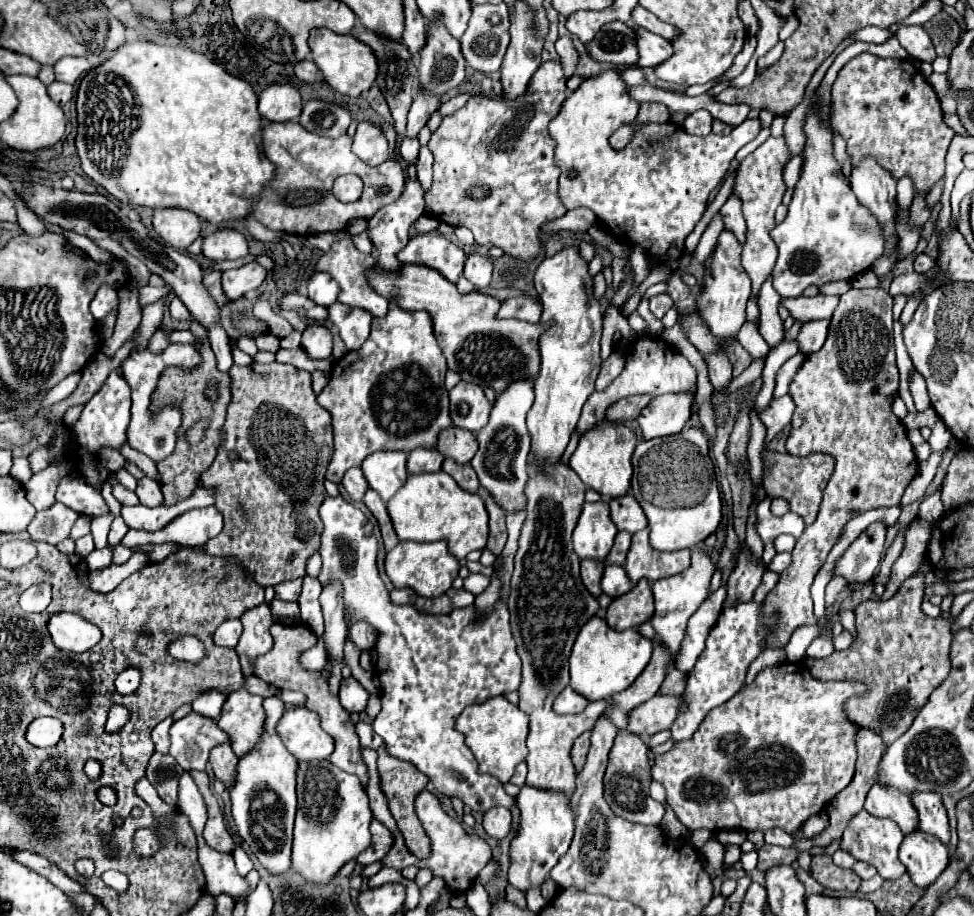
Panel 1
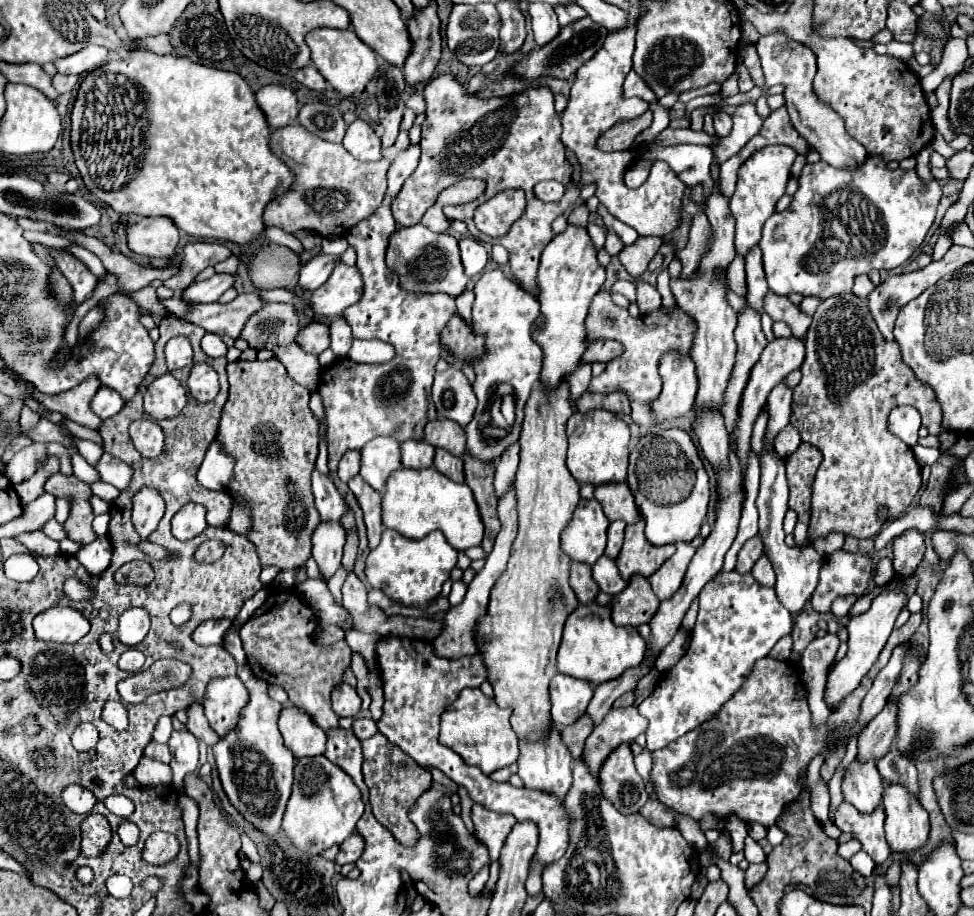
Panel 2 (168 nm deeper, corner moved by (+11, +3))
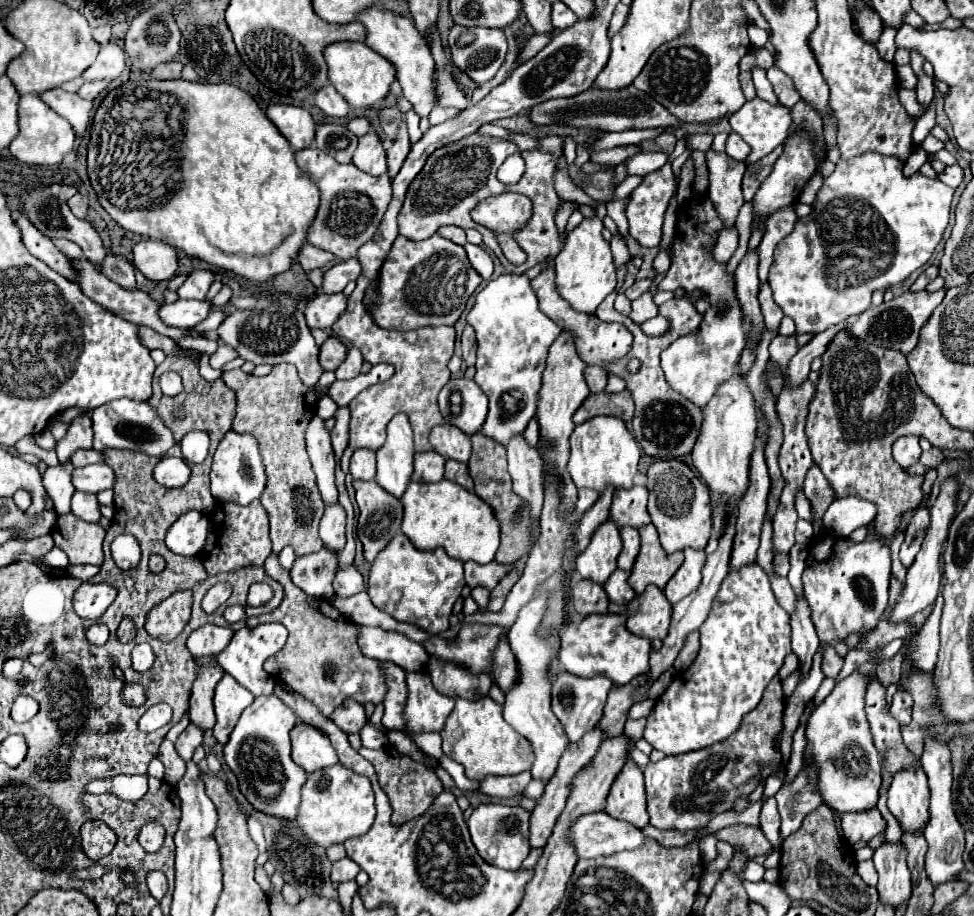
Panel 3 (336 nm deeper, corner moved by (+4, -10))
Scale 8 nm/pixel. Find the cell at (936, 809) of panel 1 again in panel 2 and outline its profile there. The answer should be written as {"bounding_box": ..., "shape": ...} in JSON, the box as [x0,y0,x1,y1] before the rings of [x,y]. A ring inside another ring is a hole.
{"bounding_box":[876,749,920,799],"shape":[[[890,749],[886,757],[882,757],[876,765],[886,785],[902,785],[904,789],[908,789],[910,795],[918,799],[920,795],[918,793],[918,773],[912,761],[902,757],[896,749]]]}

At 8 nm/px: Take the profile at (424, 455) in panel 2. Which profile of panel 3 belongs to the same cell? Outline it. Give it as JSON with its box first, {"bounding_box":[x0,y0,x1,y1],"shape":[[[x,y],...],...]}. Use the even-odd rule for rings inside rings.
{"bounding_box":[413,452,445,482],"shape":[[[421,452],[415,454],[415,472],[413,482],[439,482],[443,480],[445,458],[437,452]]]}

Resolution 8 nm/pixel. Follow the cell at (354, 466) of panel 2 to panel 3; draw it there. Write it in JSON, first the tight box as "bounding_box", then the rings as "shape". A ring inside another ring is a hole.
{"bounding_box":[351,448,375,480],"shape":[[[359,448],[351,456],[351,474],[355,480],[375,480],[375,452]]]}

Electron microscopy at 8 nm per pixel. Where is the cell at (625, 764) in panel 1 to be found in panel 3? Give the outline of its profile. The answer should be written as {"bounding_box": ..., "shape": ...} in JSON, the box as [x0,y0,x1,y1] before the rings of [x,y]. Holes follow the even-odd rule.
{"bounding_box":[605,758,649,828],"shape":[[[631,758],[625,762],[625,766],[621,768],[619,776],[615,778],[609,790],[605,812],[613,818],[637,824],[639,828],[645,828],[649,824],[643,772]]]}

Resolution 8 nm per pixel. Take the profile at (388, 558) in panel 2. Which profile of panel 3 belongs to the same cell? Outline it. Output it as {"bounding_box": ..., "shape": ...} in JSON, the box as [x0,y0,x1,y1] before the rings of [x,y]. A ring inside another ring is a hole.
{"bounding_box":[367,532,465,634],"shape":[[[399,532],[375,558],[369,570],[367,594],[379,610],[387,612],[399,622],[419,626],[429,634],[441,634],[449,628],[449,616],[455,600],[461,596],[465,586],[463,562],[449,558],[443,548],[423,552],[417,550],[411,540]]]}

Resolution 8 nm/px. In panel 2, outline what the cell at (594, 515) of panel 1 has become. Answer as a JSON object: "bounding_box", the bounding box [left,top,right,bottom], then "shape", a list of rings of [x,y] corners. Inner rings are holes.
{"bounding_box":[562,499,608,565],"shape":[[[580,499],[572,519],[562,531],[562,549],[572,561],[594,565],[606,547],[608,519],[596,499]]]}

